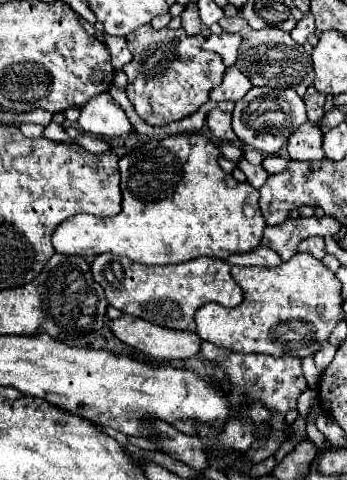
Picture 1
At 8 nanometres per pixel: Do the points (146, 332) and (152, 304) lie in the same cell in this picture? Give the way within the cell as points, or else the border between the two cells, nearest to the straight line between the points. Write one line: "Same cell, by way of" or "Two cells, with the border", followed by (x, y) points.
Two cells, with the border (123, 314), (127, 313), (135, 318), (145, 319), (154, 325), (161, 325), (176, 331), (194, 331)

